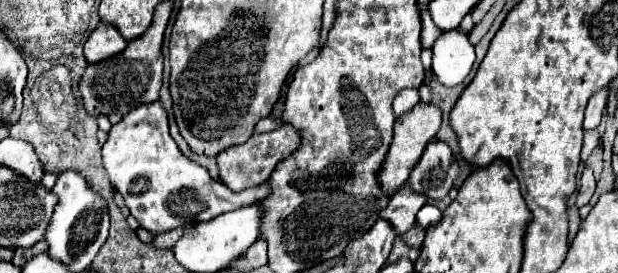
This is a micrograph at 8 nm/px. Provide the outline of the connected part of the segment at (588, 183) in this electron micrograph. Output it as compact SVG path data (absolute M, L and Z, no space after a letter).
M584 167L582 177L580 177L580 191L578 191L578 197L576 197L576 207L582 207L590 201L592 193L594 193L594 187L596 187L596 179L592 175L592 169Z

